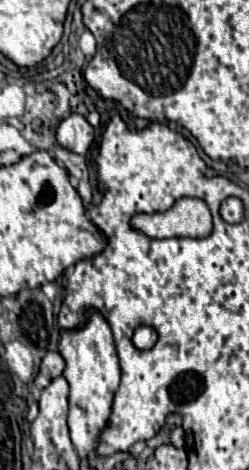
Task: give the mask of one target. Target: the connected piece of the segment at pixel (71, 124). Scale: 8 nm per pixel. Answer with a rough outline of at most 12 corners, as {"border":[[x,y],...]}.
{"border":[[72,113],[58,125],[56,139],[78,155],[94,141],[94,129]]}

